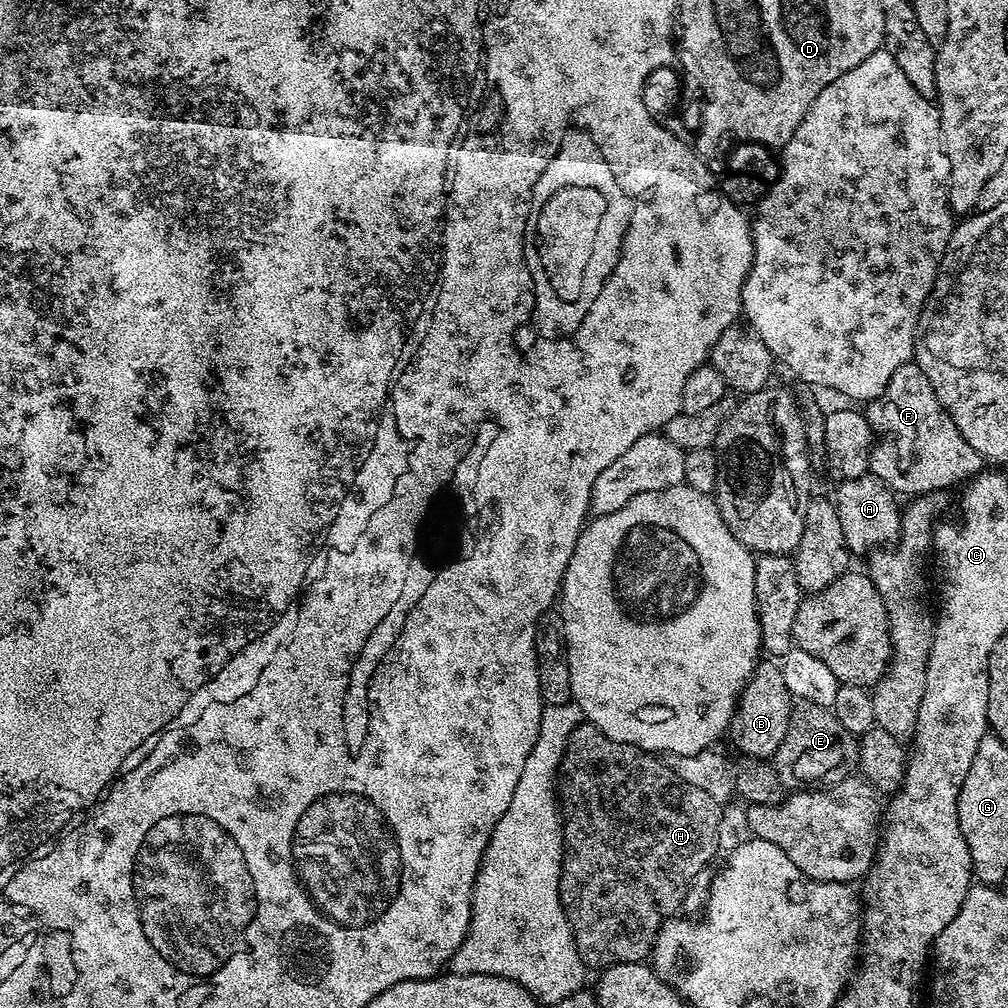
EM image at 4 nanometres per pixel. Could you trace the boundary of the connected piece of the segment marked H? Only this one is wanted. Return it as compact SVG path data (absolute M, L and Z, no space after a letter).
M584 722L580 732L573 737L568 760L564 760L564 808L568 808L568 862L565 875L560 880L560 897L585 969L603 970L619 964L638 964L647 961L656 944L656 935L660 933L660 927L665 920L675 917L681 911L684 897L696 882L696 875L705 871L709 867L707 864L716 856L716 847L720 844L721 804L710 798L706 790L698 790L698 786L682 782L682 778L678 778L678 774L674 774L674 770L670 770L670 766L666 766L659 755L643 752L641 748L617 740L608 743L600 733L590 729L589 723Z

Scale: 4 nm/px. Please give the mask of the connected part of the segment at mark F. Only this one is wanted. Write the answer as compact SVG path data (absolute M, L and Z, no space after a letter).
M915 362L904 364L894 372L883 397L867 405L866 415L872 424L873 433L879 437L878 443L872 449L871 475L878 477L887 488L891 488L901 497L924 498L932 494L928 492L935 488L950 487L959 476L975 478L985 471L985 457L980 456L978 450L974 450L974 446L966 442L966 438L962 438L958 426L954 426L950 414L942 406L934 386L930 386L930 378L926 378L926 374Z

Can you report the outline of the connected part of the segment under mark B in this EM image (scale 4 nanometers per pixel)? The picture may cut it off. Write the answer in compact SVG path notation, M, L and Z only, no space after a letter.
M761 663L753 679L749 680L740 697L734 717L736 744L745 753L745 757L767 761L775 757L776 751L788 734L794 715L794 697L786 686L786 678L779 667Z

